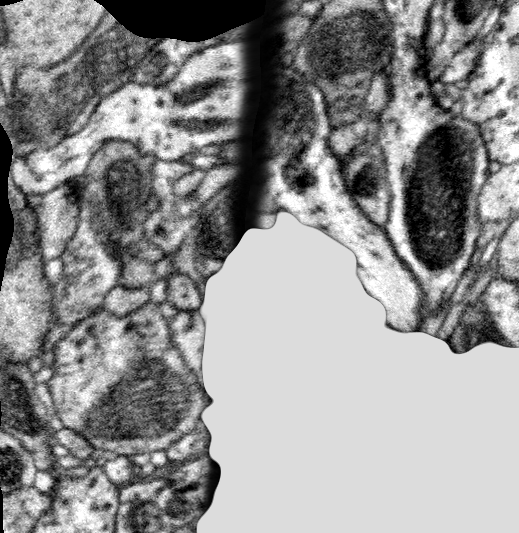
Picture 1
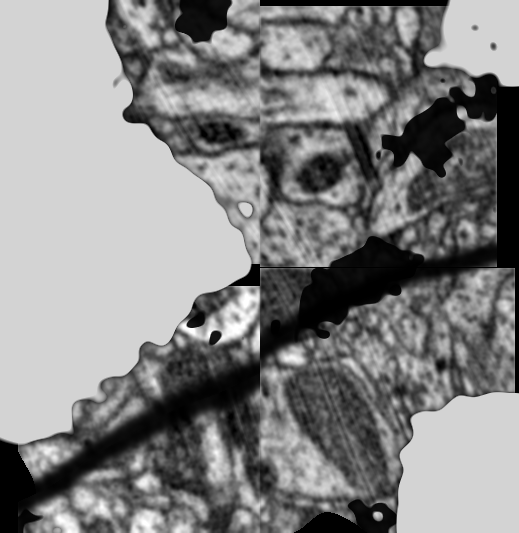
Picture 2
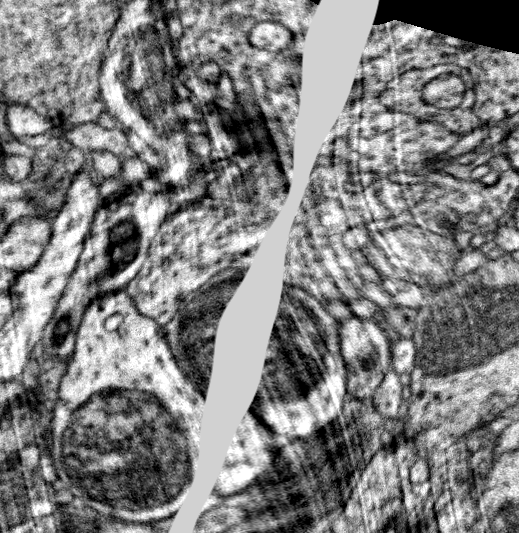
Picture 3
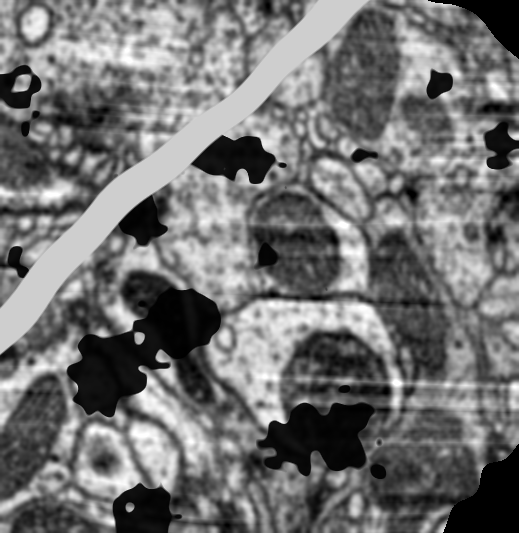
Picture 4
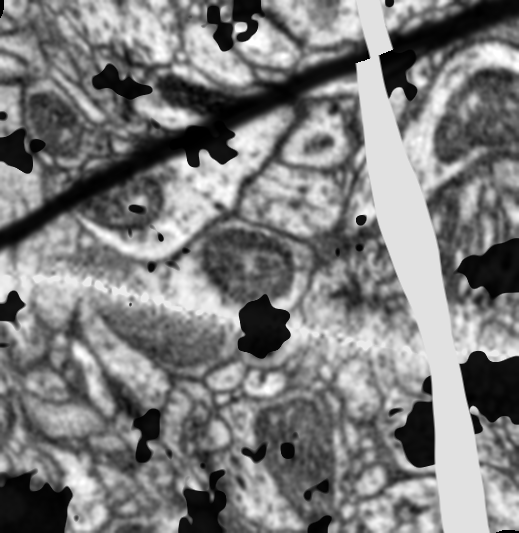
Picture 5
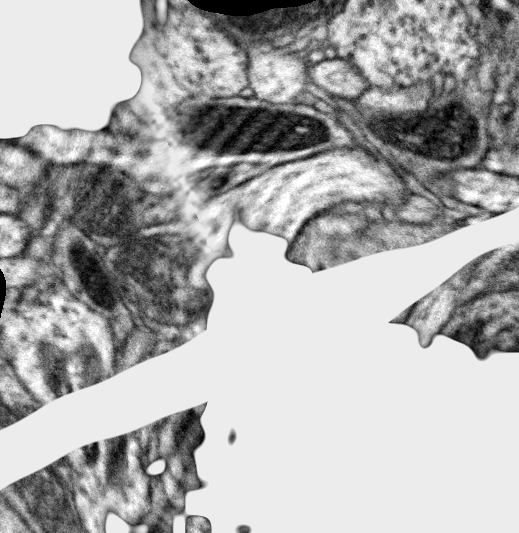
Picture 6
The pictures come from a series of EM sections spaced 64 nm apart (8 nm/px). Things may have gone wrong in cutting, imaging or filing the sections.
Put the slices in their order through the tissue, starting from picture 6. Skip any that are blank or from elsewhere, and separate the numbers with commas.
6, 1, 5, 2, 3, 4

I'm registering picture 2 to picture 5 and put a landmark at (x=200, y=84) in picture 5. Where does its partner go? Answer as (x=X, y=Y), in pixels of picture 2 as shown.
(x=193, y=59)

